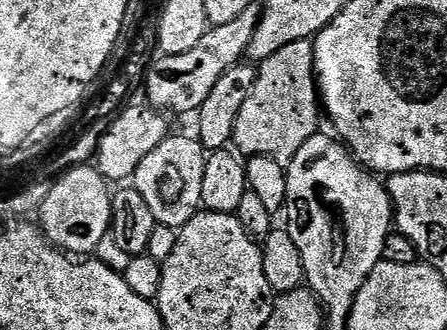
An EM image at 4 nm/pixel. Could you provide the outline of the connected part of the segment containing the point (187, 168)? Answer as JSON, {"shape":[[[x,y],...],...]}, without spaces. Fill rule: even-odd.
{"shape":[[[170,136],[161,141],[155,152],[145,157],[143,164],[139,164],[133,173],[131,186],[139,192],[139,196],[143,196],[143,200],[147,200],[147,208],[151,208],[157,225],[183,227],[202,209],[206,157],[207,151],[196,137]]]}

